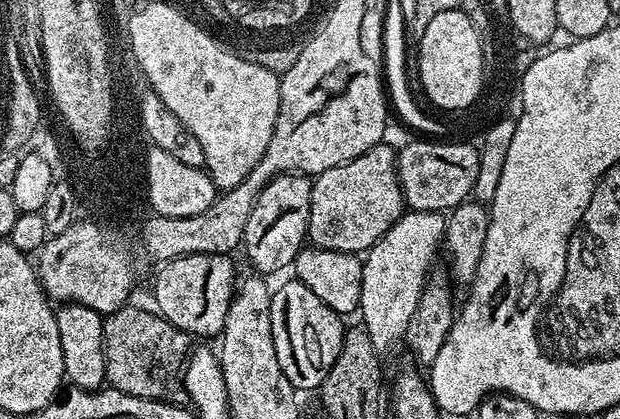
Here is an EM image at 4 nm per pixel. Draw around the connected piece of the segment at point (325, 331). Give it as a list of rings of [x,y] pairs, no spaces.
[[[289,279],[289,283],[271,292],[270,329],[273,330],[274,350],[282,372],[292,386],[301,392],[315,392],[324,384],[326,373],[330,373],[330,365],[334,365],[342,349],[346,323],[325,303],[318,301],[318,297],[314,297],[314,293],[310,293],[310,289],[306,289],[299,279]]]

